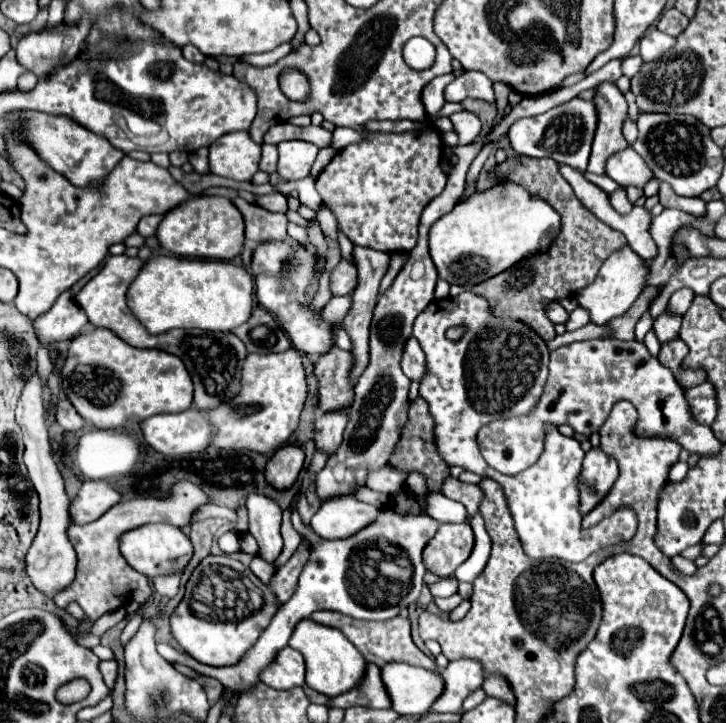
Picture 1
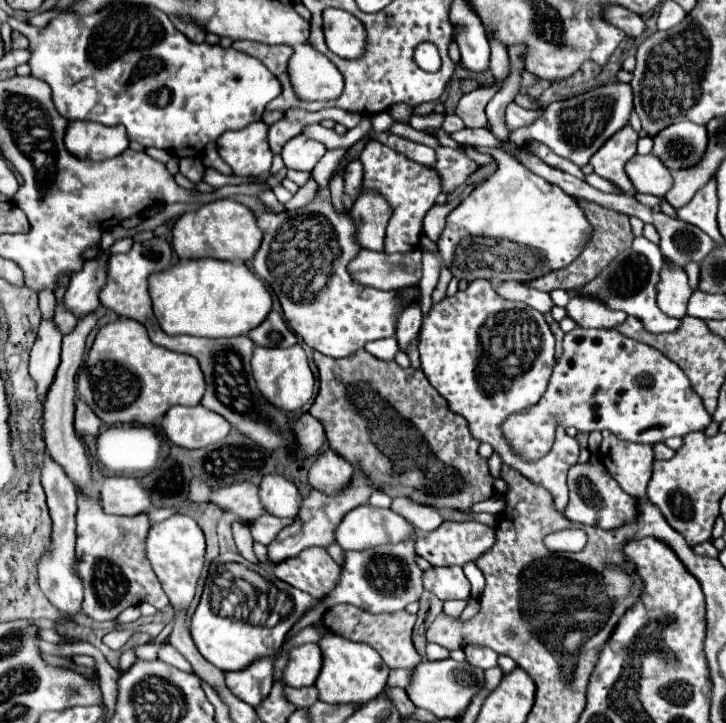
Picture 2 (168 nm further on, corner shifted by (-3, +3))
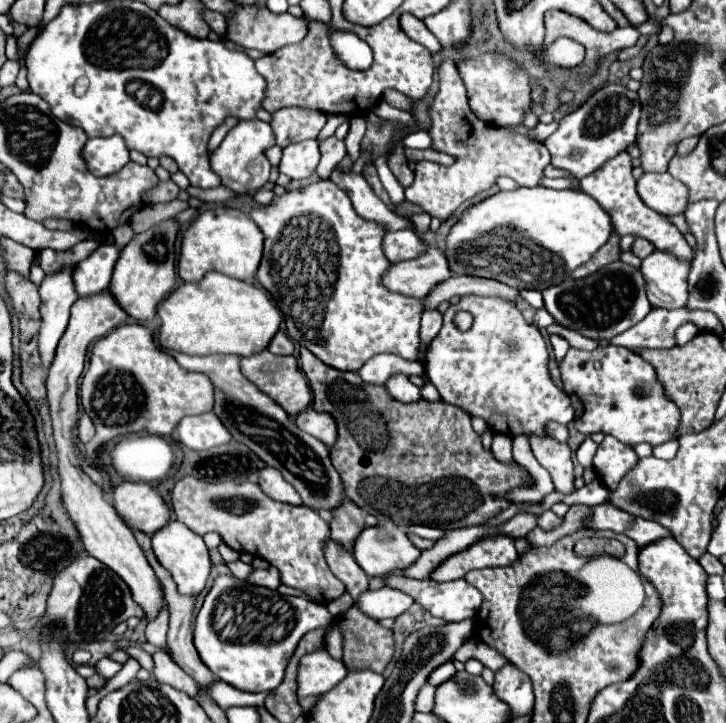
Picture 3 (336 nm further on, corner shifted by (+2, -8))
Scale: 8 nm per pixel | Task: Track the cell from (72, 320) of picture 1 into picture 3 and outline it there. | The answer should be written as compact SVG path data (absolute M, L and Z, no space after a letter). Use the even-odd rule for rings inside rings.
M100 244L86 260L76 266L74 284L78 296L90 296L102 292L112 278L112 270L116 260L120 258L122 248L116 244Z

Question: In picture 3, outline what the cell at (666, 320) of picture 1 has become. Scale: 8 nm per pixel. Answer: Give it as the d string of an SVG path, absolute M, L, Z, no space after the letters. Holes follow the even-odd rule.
M654 250L642 258L642 276L646 280L646 296L652 306L676 310L688 300L686 280L690 274L690 260L680 260L672 252Z

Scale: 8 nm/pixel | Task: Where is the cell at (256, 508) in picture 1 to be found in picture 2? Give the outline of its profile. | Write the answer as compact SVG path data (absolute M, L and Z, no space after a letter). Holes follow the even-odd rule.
M267 475L259 485L259 501L267 515L293 517L297 515L297 505L301 501L301 495L297 493L295 483L279 475Z

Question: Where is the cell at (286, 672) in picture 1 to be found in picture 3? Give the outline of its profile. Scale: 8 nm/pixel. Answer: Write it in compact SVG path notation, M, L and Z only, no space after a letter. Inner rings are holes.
M326 650L312 652L300 660L298 696L326 694L348 674L340 660L334 660Z

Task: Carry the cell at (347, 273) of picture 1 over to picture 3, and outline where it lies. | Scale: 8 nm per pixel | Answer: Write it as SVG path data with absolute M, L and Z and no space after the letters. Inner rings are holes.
M428 246L428 252L416 260L394 264L384 276L386 288L406 296L426 298L430 290L450 278L450 268L444 254L436 246Z

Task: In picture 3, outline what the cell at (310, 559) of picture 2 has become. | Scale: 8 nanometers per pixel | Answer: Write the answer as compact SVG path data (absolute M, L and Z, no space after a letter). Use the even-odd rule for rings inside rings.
M186 476L178 480L172 490L172 508L176 520L186 524L192 532L200 536L206 532L218 532L232 550L250 552L252 556L268 560L278 568L284 584L302 590L306 596L316 598L316 602L328 604L344 592L344 584L330 572L324 558L330 526L308 506L292 506L272 500L252 482L204 482Z

